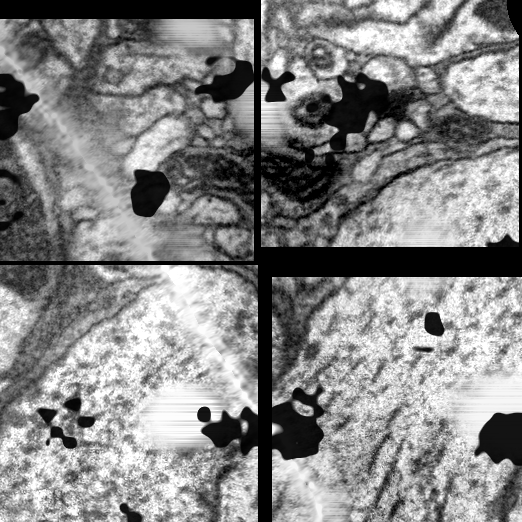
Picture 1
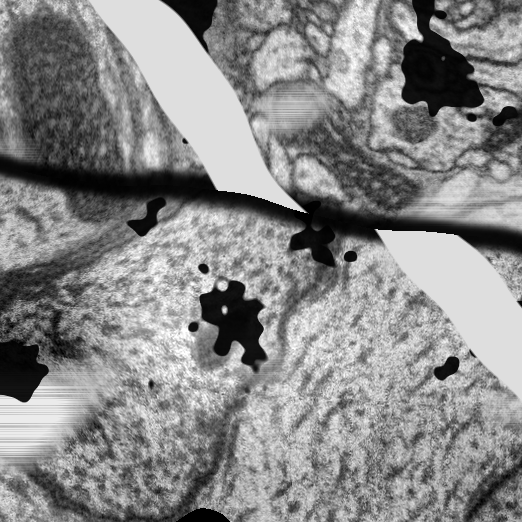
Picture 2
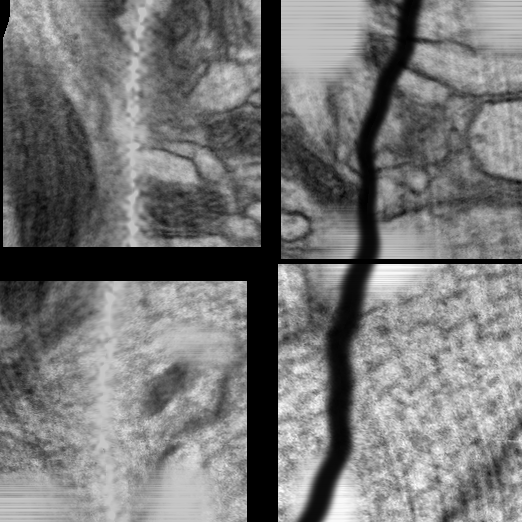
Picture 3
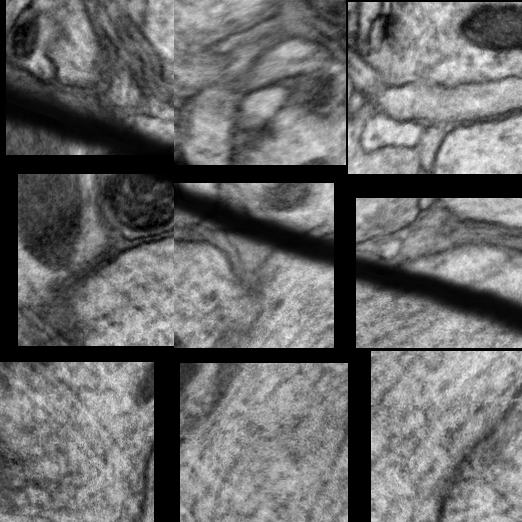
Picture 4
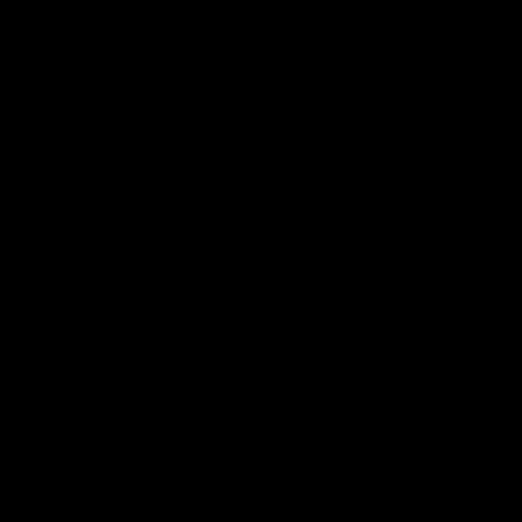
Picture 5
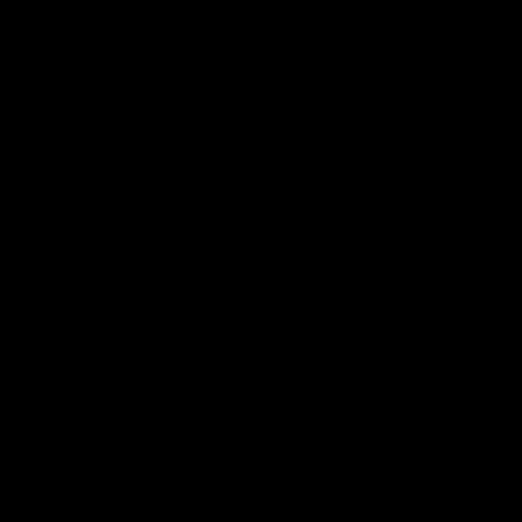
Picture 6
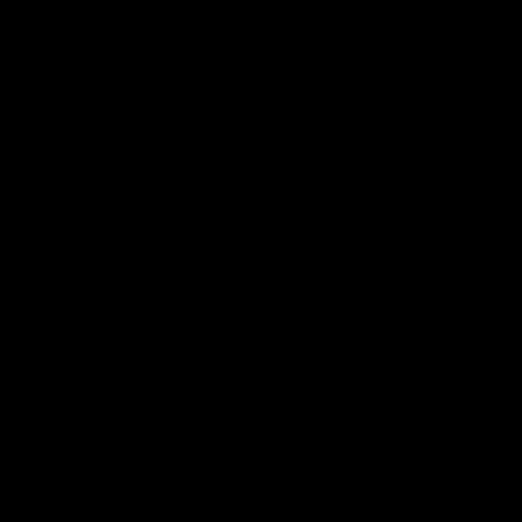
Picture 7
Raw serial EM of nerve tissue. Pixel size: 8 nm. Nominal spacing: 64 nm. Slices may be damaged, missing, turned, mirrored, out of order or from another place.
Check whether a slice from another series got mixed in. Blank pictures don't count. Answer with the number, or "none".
none

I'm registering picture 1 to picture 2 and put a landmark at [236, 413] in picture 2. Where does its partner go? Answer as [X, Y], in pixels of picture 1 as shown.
[231, 476]

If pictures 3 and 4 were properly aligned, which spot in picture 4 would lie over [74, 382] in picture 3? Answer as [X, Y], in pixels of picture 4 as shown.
[97, 325]

